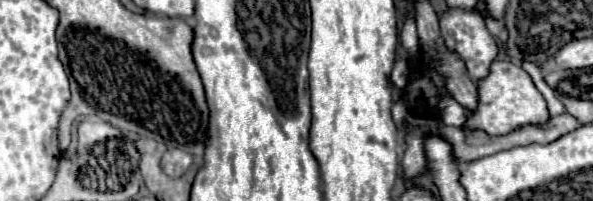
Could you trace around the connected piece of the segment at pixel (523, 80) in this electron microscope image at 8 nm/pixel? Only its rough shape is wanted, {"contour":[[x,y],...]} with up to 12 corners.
{"contour":[[492,63],[468,129],[508,135],[550,111],[532,77]]}

